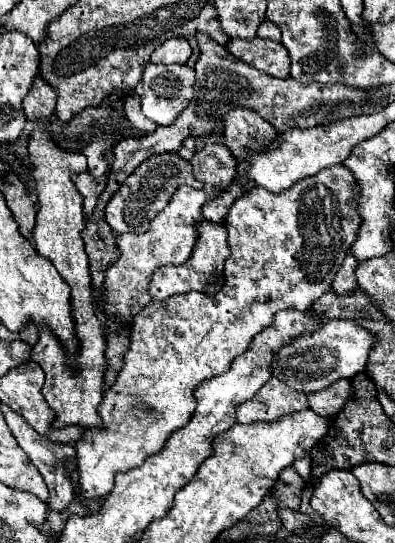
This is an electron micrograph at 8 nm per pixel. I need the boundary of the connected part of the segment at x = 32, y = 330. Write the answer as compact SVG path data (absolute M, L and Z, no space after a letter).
M28 324L26 328L22 328L18 332L18 340L24 340L24 342L28 342L28 344L34 346L38 342L38 326L36 324Z

